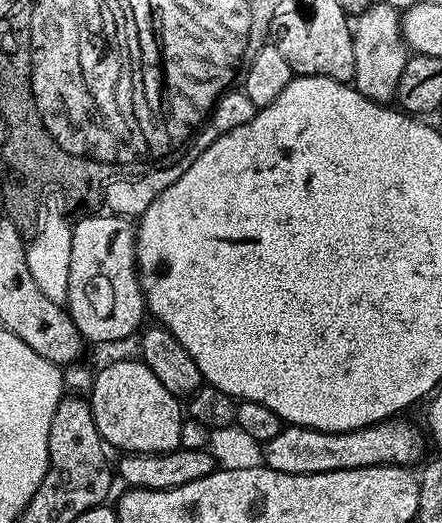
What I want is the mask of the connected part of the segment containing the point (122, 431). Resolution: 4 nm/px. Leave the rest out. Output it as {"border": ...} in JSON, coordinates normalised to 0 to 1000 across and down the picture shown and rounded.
{"border":[[[271,686],[265,694],[253,694],[247,702],[235,702],[217,717],[217,727],[208,732],[208,755],[204,753],[204,769],[208,774],[208,788],[213,790],[213,805],[222,813],[222,828],[235,839],[238,849],[247,857],[281,862],[271,866],[305,866],[312,870],[367,870],[376,862],[394,862],[407,855],[407,811],[412,807],[412,771],[398,757],[389,755],[378,744],[376,736],[367,736],[367,728],[357,728],[357,721],[348,721],[348,713],[339,713],[339,706],[324,690],[308,694],[299,686]]]}

